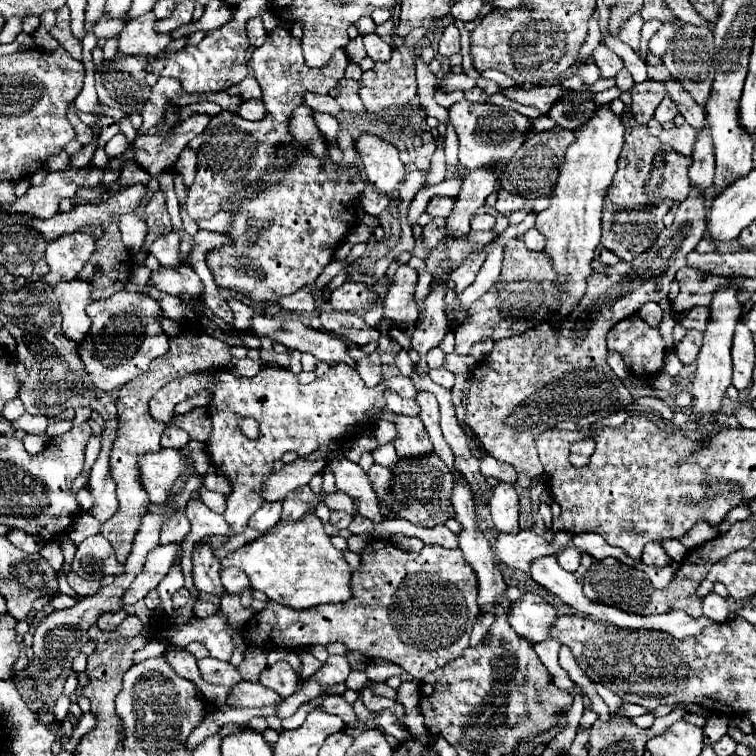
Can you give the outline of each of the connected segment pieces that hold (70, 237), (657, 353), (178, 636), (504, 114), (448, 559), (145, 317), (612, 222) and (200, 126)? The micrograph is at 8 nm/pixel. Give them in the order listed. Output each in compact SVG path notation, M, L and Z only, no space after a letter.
M81 232L67 234L49 242L45 252L45 258L49 260L49 272L41 278L41 282L55 286L73 280L89 260L93 250L95 250L95 240Z
M637 314L621 320L607 334L607 348L621 354L631 376L649 380L659 374L667 354L657 328L651 328Z
M217 612L215 616L209 616L207 620L193 616L187 624L173 628L171 642L181 648L185 648L191 642L201 642L209 650L211 658L229 660L235 650L235 644L227 628L229 628L229 622L221 612Z
M463 100L449 108L449 116L459 138L459 162L467 170L491 166L497 162L509 162L509 158L521 148L531 130L529 118L495 104L473 104Z
M373 540L367 544L367 548L361 552L361 558L363 558L363 564L361 564L361 570L359 572L353 572L353 596L347 600L347 602L341 602L341 604L319 604L315 608L307 608L303 612L299 610L293 610L289 606L283 606L275 601L267 602L267 606L256 614L256 626L246 626L245 637L248 640L249 647L259 647L263 650L297 650L297 648L303 648L303 646L315 646L315 644L331 644L331 642L343 642L347 646L349 652L353 650L359 650L363 656L367 658L385 658L397 666L401 666L407 674L411 674L415 680L423 680L425 674L429 672L435 672L437 668L443 668L443 664L455 660L457 656L463 654L463 650L469 646L469 634L471 634L471 628L479 616L479 604L477 604L477 576L473 572L473 568L467 564L467 560L463 558L463 552L457 548L457 550L447 550L443 546L423 546L423 550L417 554L417 552L405 552L397 546L393 546L391 542L385 542L385 540Z
M127 290L115 292L109 298L91 302L87 306L87 316L95 324L95 336L93 338L87 336L79 344L79 356L81 356L87 372L91 374L95 386L101 388L101 390L105 390L105 392L113 392L113 390L125 386L127 382L131 382L133 378L137 378L139 374L143 374L149 368L149 364L155 358L163 356L167 352L167 348L169 348L169 336L161 328L161 320L165 318L165 314L163 314L159 302L153 300L149 294L143 294L143 292L127 292Z
M661 200L659 204L651 204L643 210L615 210L605 208L603 210L603 236L601 244L617 254L625 262L633 262L641 252L651 248L651 244L657 240L659 232L663 230L663 216L671 210L671 200Z
M195 114L189 116L187 120L179 122L175 126L175 132L171 132L171 136L137 136L135 146L129 148L123 156L117 156L111 160L113 168L121 168L121 164L127 158L135 158L153 178L157 178L163 170L167 170L169 166L173 166L181 154L181 150L187 146L187 142L191 138L195 138L197 134L201 134L207 124L209 124L211 116L207 114Z

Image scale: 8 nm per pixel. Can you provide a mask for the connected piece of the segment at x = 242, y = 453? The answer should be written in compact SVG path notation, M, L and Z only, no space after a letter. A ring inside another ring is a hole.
M339 362L329 368L329 372L311 384L299 384L297 376L285 368L265 366L253 378L237 378L229 370L217 372L199 372L187 374L183 378L175 378L163 388L155 392L149 402L149 412L159 422L173 420L173 408L189 396L199 394L201 390L211 392L211 402L207 404L209 418L213 422L213 432L207 442L207 452L211 454L213 464L233 486L233 494L227 498L225 520L231 526L229 536L211 536L211 548L221 548L227 538L243 532L247 528L249 516L263 504L261 488L265 478L273 472L273 464L281 460L285 452L297 452L297 456L309 456L311 452L339 440L347 440L349 436L361 436L371 430L371 420L367 418L369 410L383 410L385 398L383 392L391 390L403 398L415 398L417 390L413 382L405 376L385 378L375 388L367 388L357 374L345 362ZM251 416L261 424L261 434L257 440L247 440L237 422L239 418Z

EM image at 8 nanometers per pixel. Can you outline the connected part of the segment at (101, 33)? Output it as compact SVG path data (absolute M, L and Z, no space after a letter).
M101 16L101 20L95 24L95 34L99 38L113 38L113 36L119 36L123 26L125 26L125 22L121 18L119 20L111 20L107 16Z

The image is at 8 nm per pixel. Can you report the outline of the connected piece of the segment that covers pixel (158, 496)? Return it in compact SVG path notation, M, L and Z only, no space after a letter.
M161 448L159 452L143 454L139 460L139 478L141 478L141 484L147 492L147 496L149 496L149 502L151 504L163 504L165 498L171 494L171 486L183 474L183 470L185 470L185 460L183 460L179 450Z

